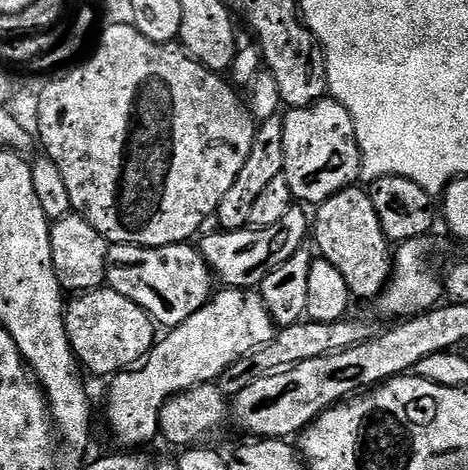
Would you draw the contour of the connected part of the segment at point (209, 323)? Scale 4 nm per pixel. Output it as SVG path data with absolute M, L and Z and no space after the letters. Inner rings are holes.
M222 287L196 315L184 319L184 323L173 326L167 333L170 334L155 344L141 365L109 378L106 421L111 431L126 444L123 446L146 445L153 437L157 438L160 411L170 397L195 389L197 385L217 382L232 363L273 341L276 326L268 307L264 307L261 292Z

